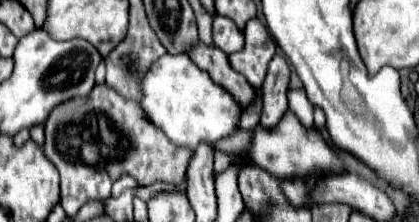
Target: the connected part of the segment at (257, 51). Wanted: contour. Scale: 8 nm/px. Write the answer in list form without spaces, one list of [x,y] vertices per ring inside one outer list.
[[[249,20],[245,30],[245,48],[229,56],[231,68],[243,74],[253,88],[259,88],[267,74],[267,64],[275,56],[275,42],[269,36],[267,28],[257,20]]]

